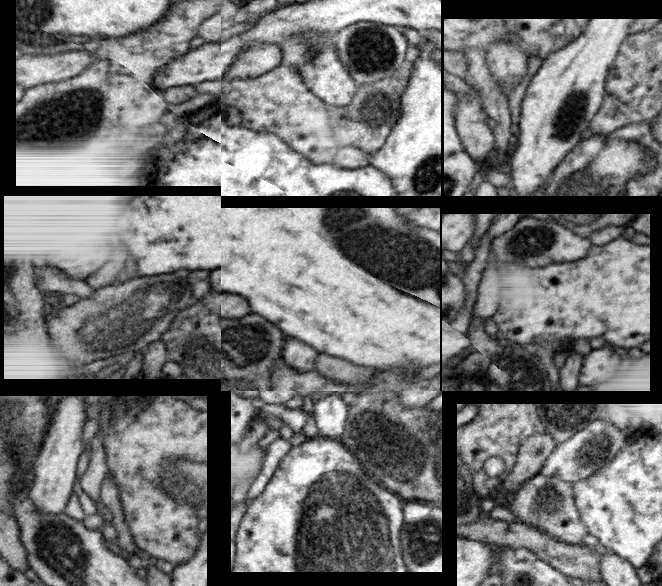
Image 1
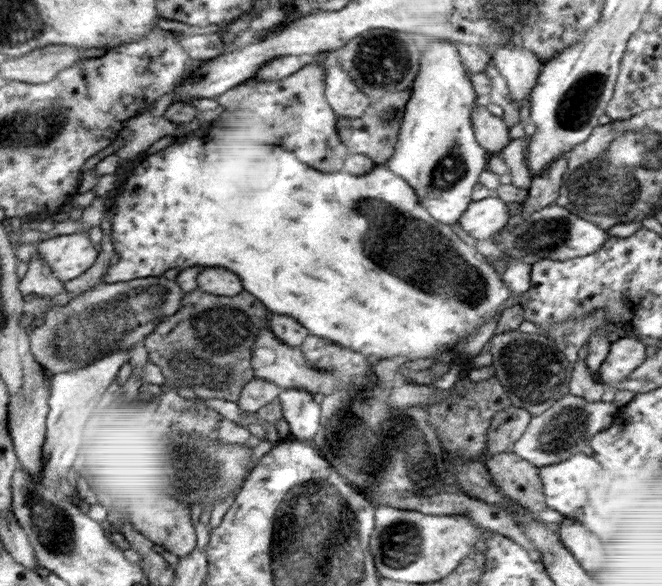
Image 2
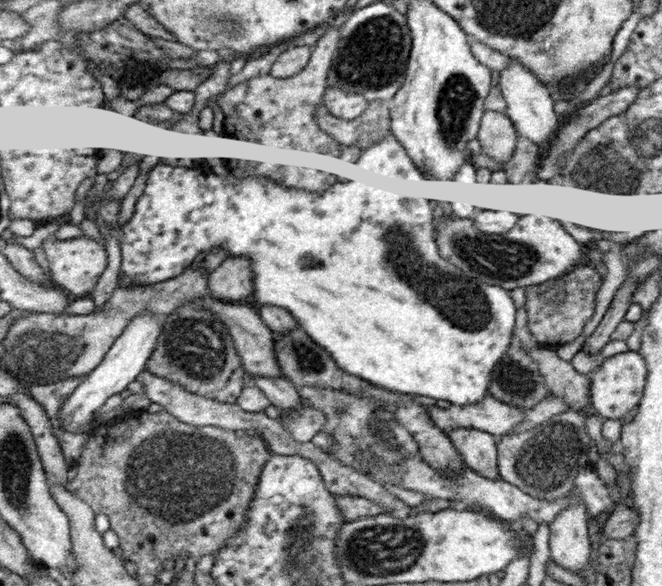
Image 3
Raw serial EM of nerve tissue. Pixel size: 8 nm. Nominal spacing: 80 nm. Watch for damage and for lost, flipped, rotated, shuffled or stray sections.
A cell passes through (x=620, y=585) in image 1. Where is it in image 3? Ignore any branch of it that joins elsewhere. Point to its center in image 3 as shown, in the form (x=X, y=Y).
(x=568, y=535)

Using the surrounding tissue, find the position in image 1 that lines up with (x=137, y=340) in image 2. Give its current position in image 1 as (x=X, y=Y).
(x=153, y=336)

